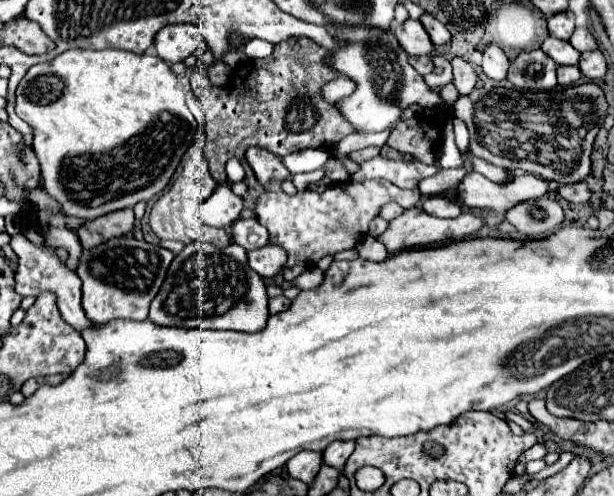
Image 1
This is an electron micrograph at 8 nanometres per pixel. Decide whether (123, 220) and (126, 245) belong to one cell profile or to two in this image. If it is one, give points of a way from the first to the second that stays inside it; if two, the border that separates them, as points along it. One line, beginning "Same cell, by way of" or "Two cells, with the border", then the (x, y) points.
Two cells, with the border (84, 250), (95, 248), (95, 246), (98, 246), (103, 242), (107, 242), (107, 240), (110, 240), (111, 238), (131, 234)

